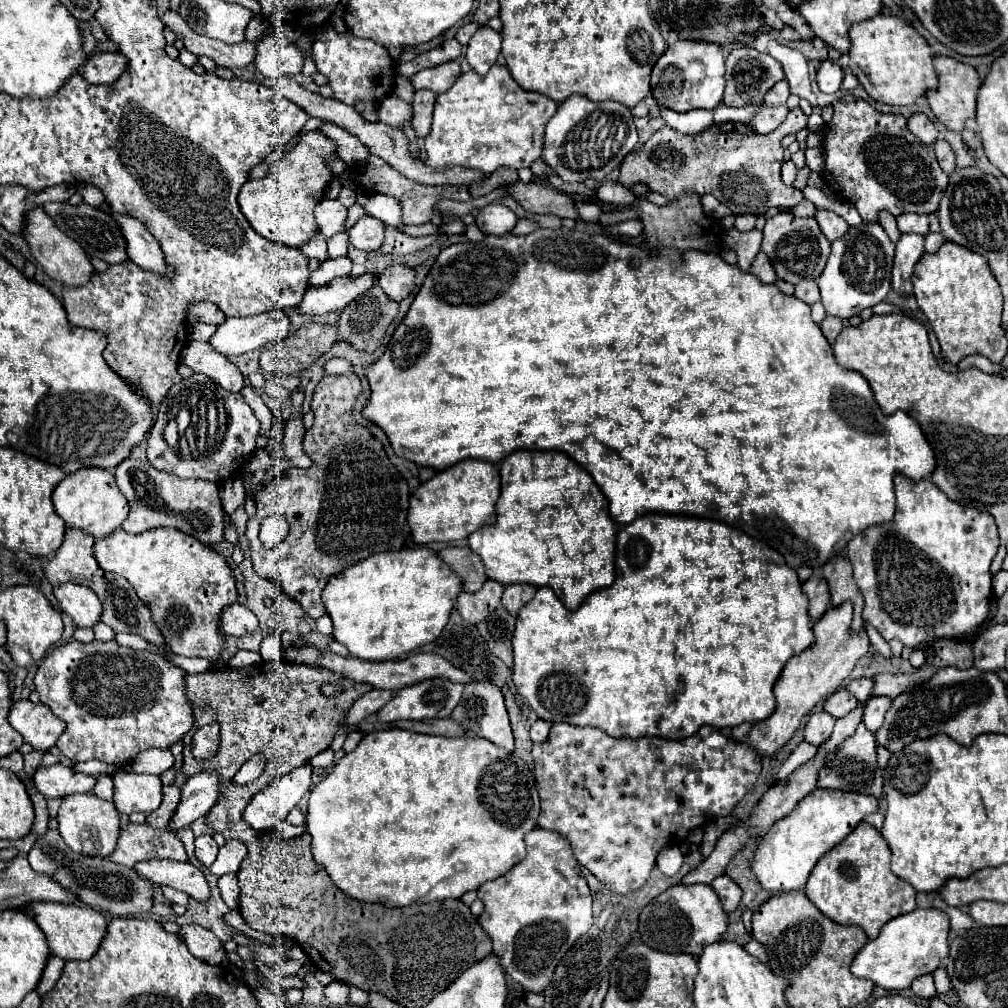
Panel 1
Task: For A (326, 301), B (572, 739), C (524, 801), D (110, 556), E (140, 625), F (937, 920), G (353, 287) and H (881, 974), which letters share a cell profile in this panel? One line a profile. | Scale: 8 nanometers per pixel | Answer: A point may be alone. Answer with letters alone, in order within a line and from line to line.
A G
B
C
D
E
F H

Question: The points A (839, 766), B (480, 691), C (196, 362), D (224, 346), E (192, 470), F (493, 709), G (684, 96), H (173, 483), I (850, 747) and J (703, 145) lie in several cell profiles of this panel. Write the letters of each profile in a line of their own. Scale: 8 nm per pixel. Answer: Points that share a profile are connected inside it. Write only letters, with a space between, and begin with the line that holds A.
A I
B F
C
D
E
G
H
J

